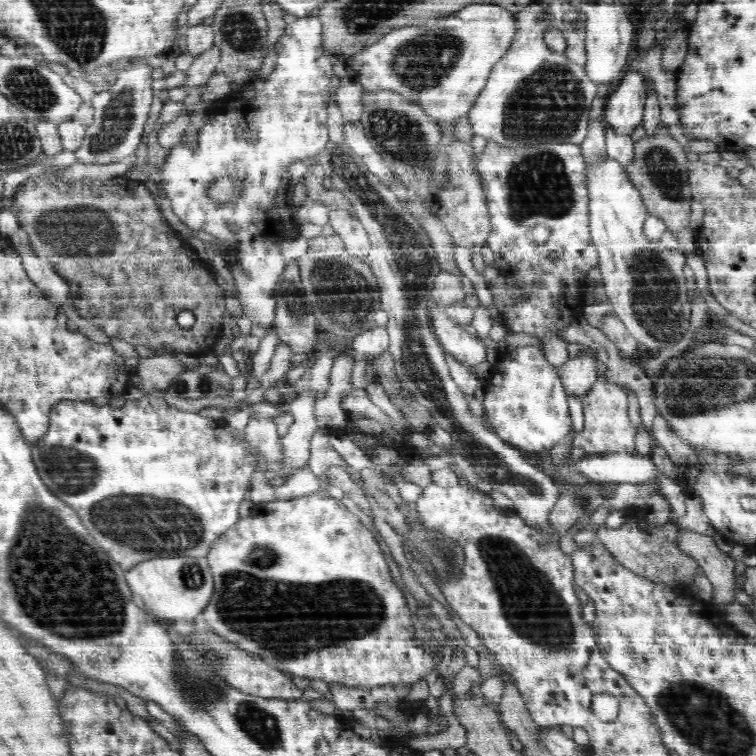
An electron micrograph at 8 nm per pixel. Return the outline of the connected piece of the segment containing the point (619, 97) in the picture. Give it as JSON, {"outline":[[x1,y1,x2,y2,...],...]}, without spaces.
{"outline":[[627,69,616,90,605,99,602,112,605,126,610,125,614,131,624,135,632,134,643,122,646,100,644,84,645,76,633,69]]}

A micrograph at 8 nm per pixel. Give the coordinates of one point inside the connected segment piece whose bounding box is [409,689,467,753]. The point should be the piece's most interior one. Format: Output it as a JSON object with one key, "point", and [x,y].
{"point":[454,735]}

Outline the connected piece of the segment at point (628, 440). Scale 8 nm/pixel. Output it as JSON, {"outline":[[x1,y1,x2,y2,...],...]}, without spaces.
{"outline":[[598,379,581,400,585,424,583,430,573,439,572,447,582,448,586,457,607,453,637,454,634,443,637,430,629,420,627,390,625,388,610,380]]}

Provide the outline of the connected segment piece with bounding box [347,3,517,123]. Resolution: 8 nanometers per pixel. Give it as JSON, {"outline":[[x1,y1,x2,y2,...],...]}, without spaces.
{"outline":[[492,3,468,4,468,6,464,6,462,10,452,13,450,16,436,18,436,20,430,18,424,21,423,24,417,24,416,26,392,28,388,34,384,34,384,36,380,38,378,43,365,49,361,54,347,58,348,77,354,81,358,81,358,84,363,86,363,91,390,90,402,95,404,100,420,105,420,107,427,112,427,115,438,123,453,121,457,118,462,118,462,116,468,116,470,108,474,106,476,98,478,98,478,94,480,94,480,92,484,90,484,86,486,86,488,76,490,76,490,70,492,70,492,67,496,67,496,64,500,62,504,56,507,56,513,42,512,40,514,40,514,36,516,36,516,28,516,15,504,7]]}

